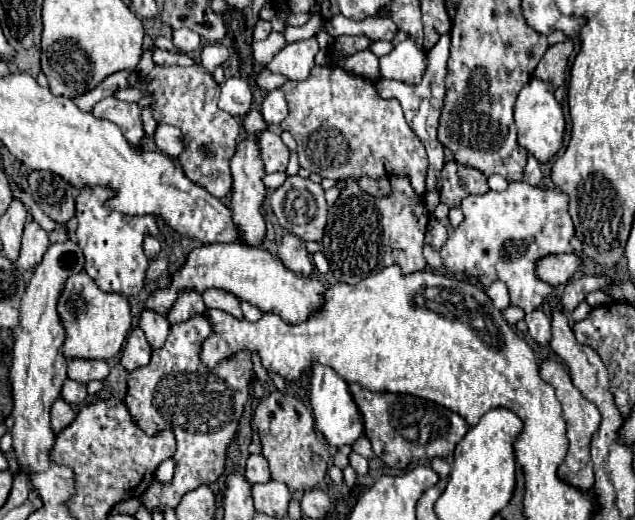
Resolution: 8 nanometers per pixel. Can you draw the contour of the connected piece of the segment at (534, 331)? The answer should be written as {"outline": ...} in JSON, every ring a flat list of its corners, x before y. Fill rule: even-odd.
{"outline":[[535,309,535,311,527,313,525,321,527,321,527,327,529,327,529,335,537,343,541,343,541,345,549,343,549,339,551,339,551,321,541,309]]}

